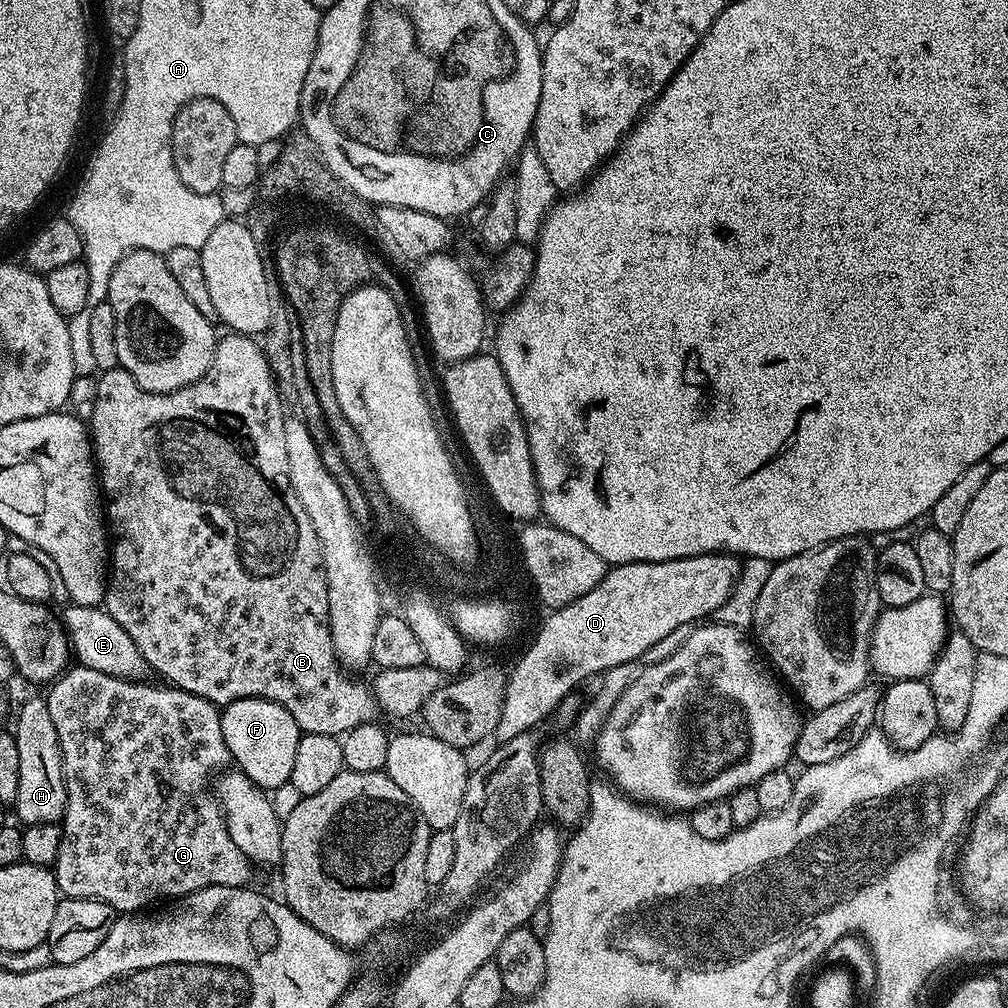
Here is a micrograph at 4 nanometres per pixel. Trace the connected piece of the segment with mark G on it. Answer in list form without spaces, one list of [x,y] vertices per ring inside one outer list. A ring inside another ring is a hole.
[[[72,666],[65,670],[57,680],[52,681],[46,692],[46,699],[50,706],[50,718],[54,718],[54,730],[58,730],[58,742],[66,782],[66,810],[62,821],[64,833],[62,834],[62,846],[58,848],[58,858],[54,865],[56,886],[61,897],[69,900],[86,898],[106,902],[116,914],[136,914],[147,909],[144,907],[154,903],[155,900],[168,902],[173,898],[194,894],[206,886],[242,888],[251,881],[248,879],[254,871],[253,865],[244,857],[242,850],[234,846],[234,838],[230,838],[230,830],[224,821],[223,812],[220,811],[220,802],[210,787],[213,777],[221,770],[227,769],[232,759],[230,750],[226,746],[226,738],[222,738],[221,709],[211,704],[206,698],[198,698],[180,688],[165,686],[160,682],[148,683],[144,680],[123,680],[110,674],[102,674],[102,670]]]

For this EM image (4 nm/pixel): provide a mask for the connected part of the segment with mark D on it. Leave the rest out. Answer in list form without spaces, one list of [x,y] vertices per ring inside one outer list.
[[[711,552],[653,564],[609,567],[590,594],[582,594],[582,598],[547,613],[532,645],[510,668],[495,739],[503,742],[533,731],[583,680],[632,664],[654,642],[662,642],[670,630],[711,617],[727,602],[741,565],[731,554]]]

